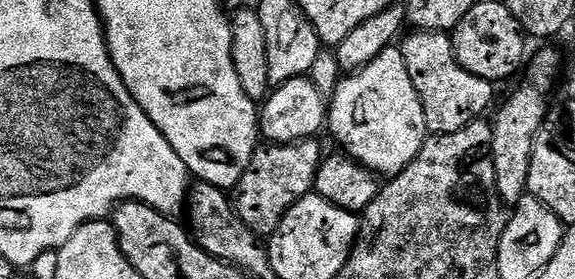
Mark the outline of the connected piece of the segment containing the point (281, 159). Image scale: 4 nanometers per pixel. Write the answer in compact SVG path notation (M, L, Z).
M314 138L302 142L279 142L262 144L257 147L237 186L232 190L234 210L259 236L269 236L276 232L280 220L305 194L311 193L318 170L322 167L324 149Z

